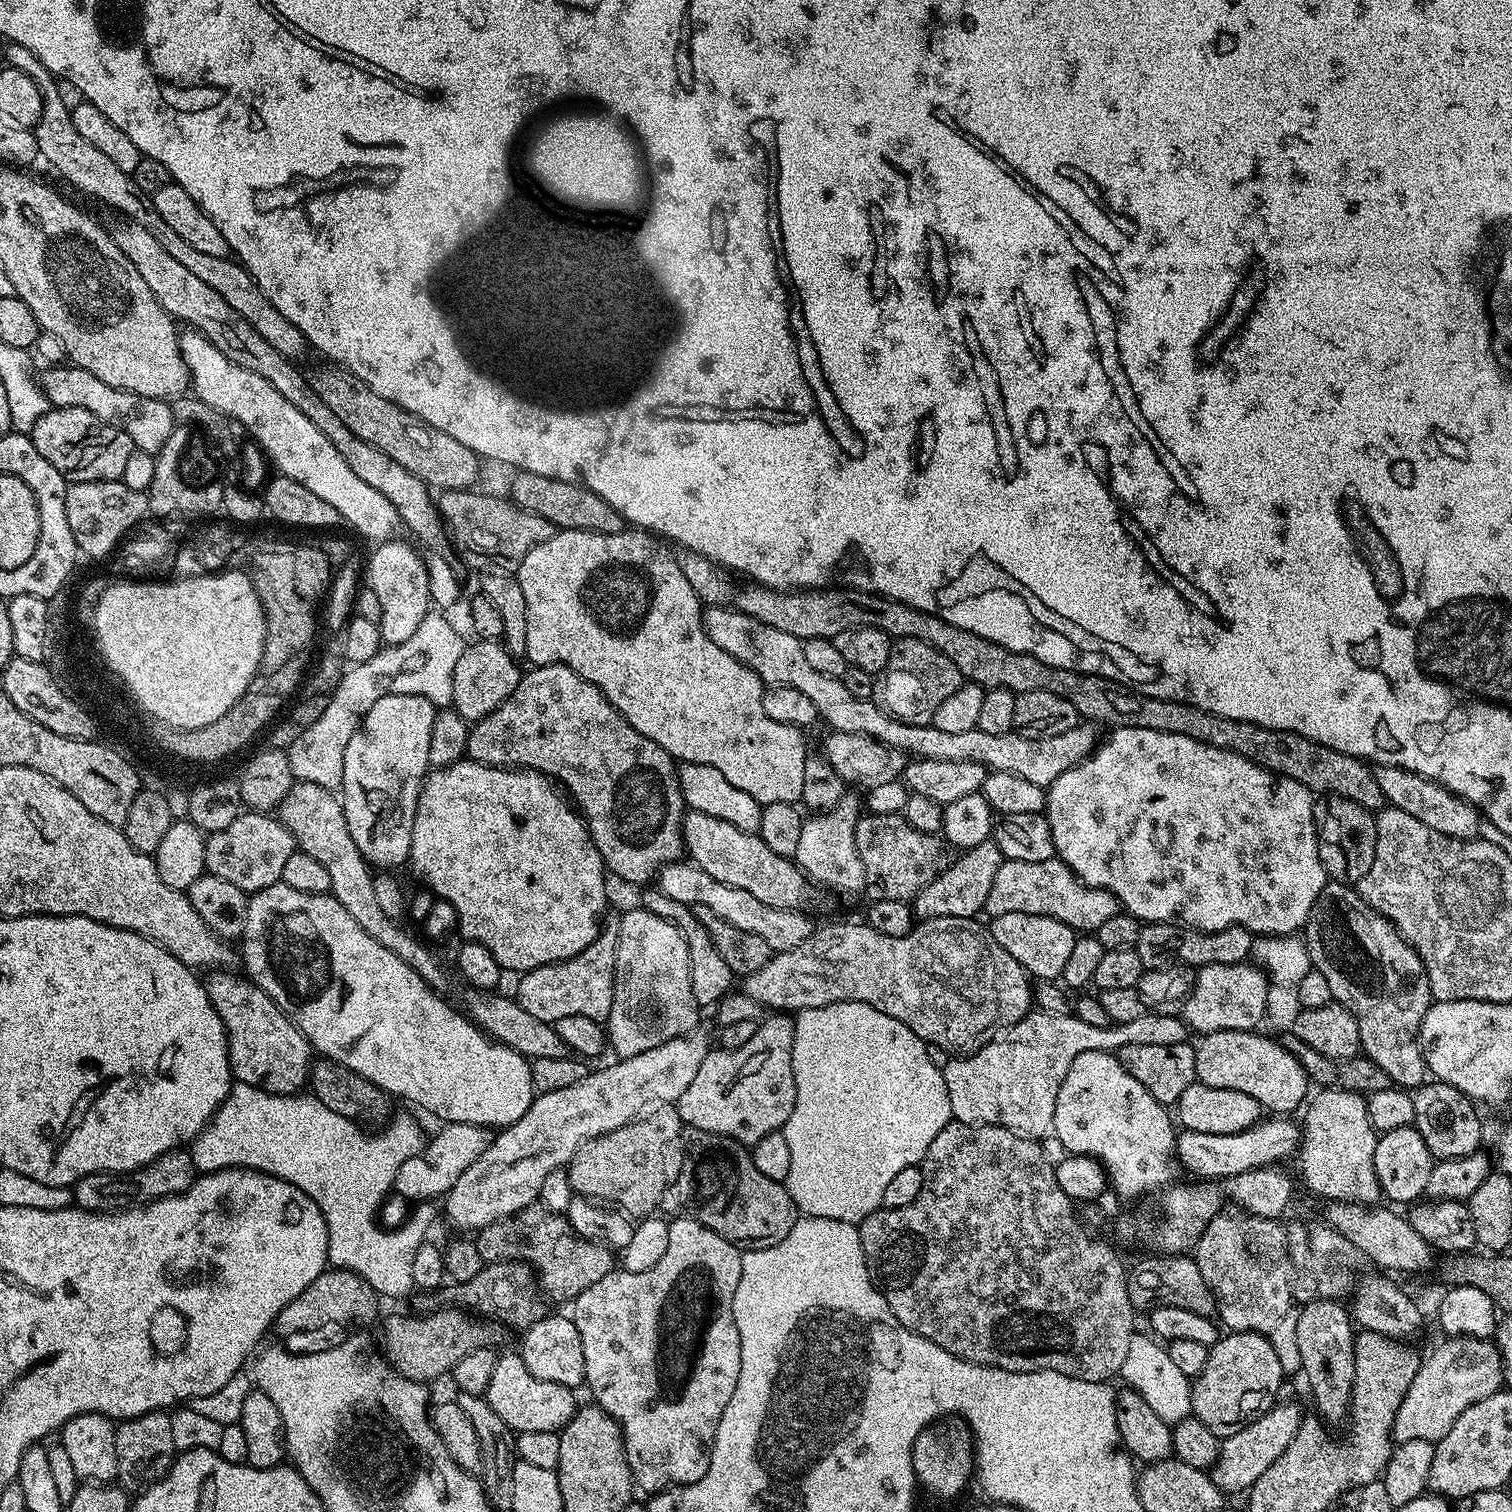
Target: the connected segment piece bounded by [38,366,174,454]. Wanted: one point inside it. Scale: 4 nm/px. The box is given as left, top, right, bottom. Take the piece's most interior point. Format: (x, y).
(148, 422)

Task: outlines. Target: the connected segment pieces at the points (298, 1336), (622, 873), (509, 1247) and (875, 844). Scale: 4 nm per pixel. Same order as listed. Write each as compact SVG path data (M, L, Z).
M332 1268L318 1274L318 1278L314 1278L314 1282L310 1282L310 1286L306 1286L306 1290L302 1290L302 1294L298 1294L298 1298L294 1298L294 1302L278 1314L274 1336L276 1332L280 1339L277 1341L293 1353L327 1352L357 1330L364 1330L360 1328L366 1327L375 1318L380 1304L381 1297L377 1296L374 1286L370 1286L366 1278L347 1272L345 1268Z
M541 664L529 667L521 675L518 686L514 686L514 694L510 694L510 698L506 698L506 702L502 702L502 706L498 706L498 710L486 714L486 718L475 721L469 727L466 756L469 760L477 760L479 764L489 764L495 768L514 768L543 772L545 776L551 778L562 788L564 784L565 789L563 788L563 791L571 797L580 815L584 817L584 823L588 826L588 832L592 836L594 846L598 846L598 854L602 854L605 869L613 877L616 875L618 879L625 880L628 884L644 886L657 879L658 873L664 865L681 859L682 849L684 848L682 825L686 805L680 789L680 774L677 761L673 760L672 755L666 750L662 750L662 746L658 746L658 742L650 742L650 738L646 738L646 734L638 734L638 730L634 730L634 726L630 726L630 722L626 722L624 715L601 694L598 686L586 682L577 672L570 670L564 664Z
M543 1206L524 1208L521 1212L515 1212L513 1216L507 1216L504 1220L479 1229L474 1236L474 1246L478 1250L481 1261L516 1260L528 1264L539 1281L539 1291L549 1301L557 1300L560 1304L565 1303L564 1305L575 1300L578 1294L582 1294L582 1290L594 1286L594 1282L606 1278L606 1274L613 1272L618 1264L613 1249L582 1238L570 1226L567 1215L551 1212L549 1208Z
M891 812L890 814L864 814L861 815L860 821L856 824L856 849L862 858L862 866L864 867L864 886L866 896L869 901L881 900L882 898L892 898L894 900L906 900L909 902L915 901L916 896L928 885L934 882L934 878L939 876L950 863L949 845L946 843L943 835L935 832L923 832L922 830L914 830L914 826L910 826L910 822L901 813Z

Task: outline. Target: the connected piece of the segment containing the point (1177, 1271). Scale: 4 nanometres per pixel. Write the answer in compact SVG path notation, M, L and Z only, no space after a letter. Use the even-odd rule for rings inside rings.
M1148 1254L1145 1260L1131 1265L1128 1277L1128 1293L1133 1309L1151 1310L1161 1306L1178 1306L1182 1310L1191 1310L1194 1314L1215 1317L1216 1299L1202 1278L1195 1259L1188 1254Z

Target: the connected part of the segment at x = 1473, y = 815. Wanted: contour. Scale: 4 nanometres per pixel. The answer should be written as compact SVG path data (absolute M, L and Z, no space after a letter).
M1389 764L1379 765L1375 769L1375 774L1385 801L1391 807L1406 810L1406 814L1414 814L1418 822L1426 822L1426 826L1430 826L1432 830L1438 830L1438 834L1446 834L1450 838L1459 840L1474 840L1479 837L1481 813L1473 804L1469 804L1460 796L1455 796L1441 784L1435 784L1433 780L1427 780L1417 772Z

